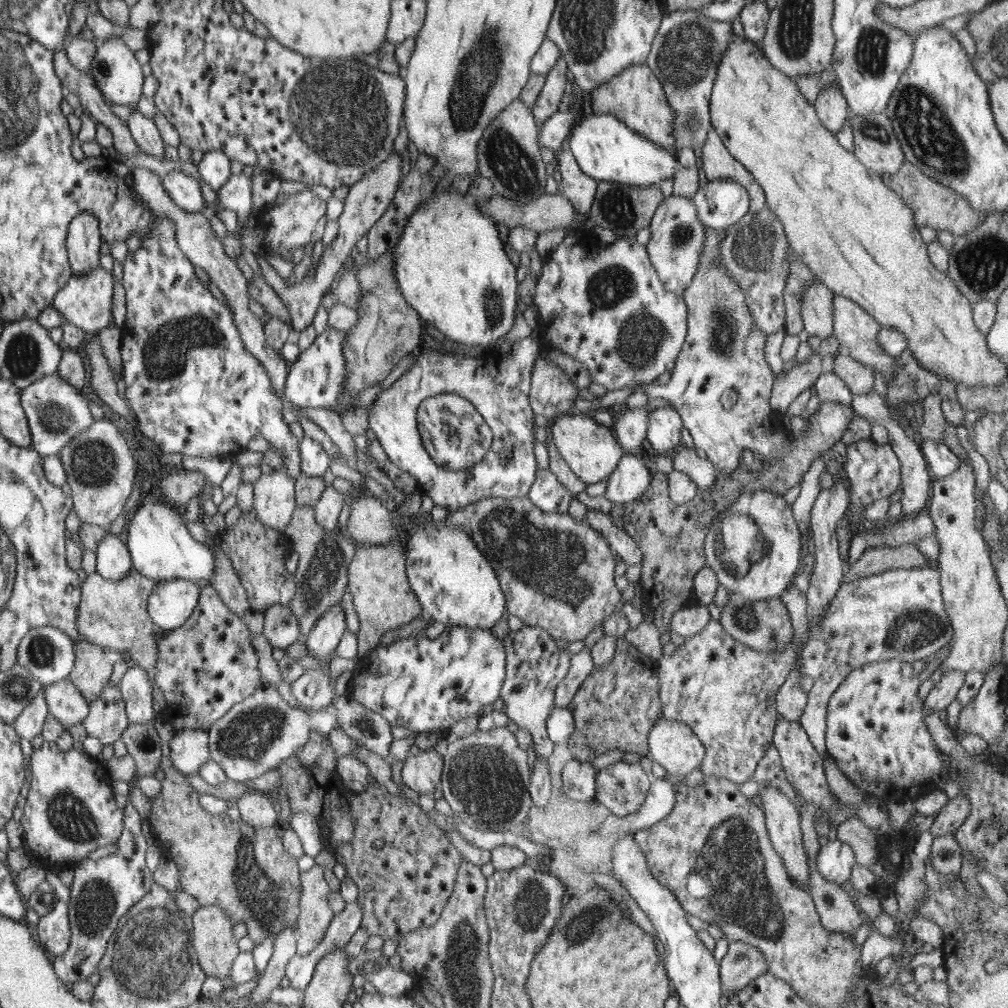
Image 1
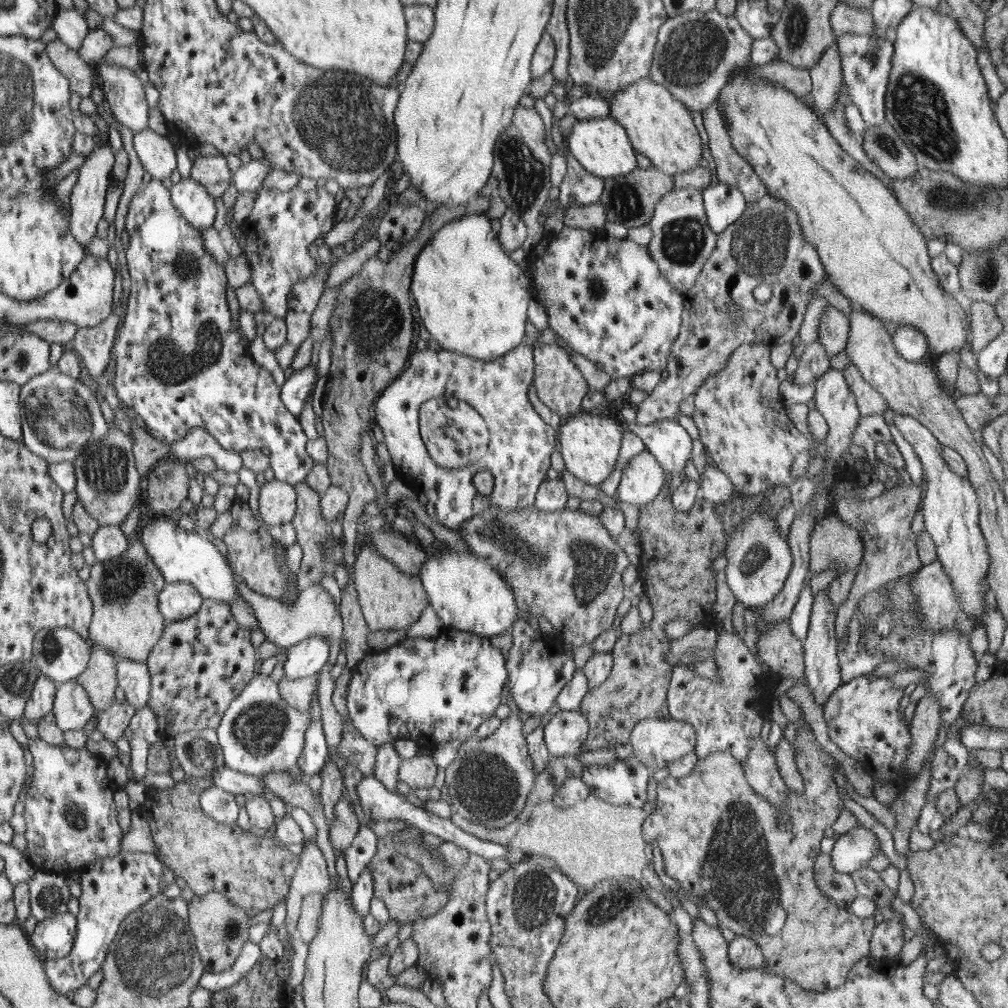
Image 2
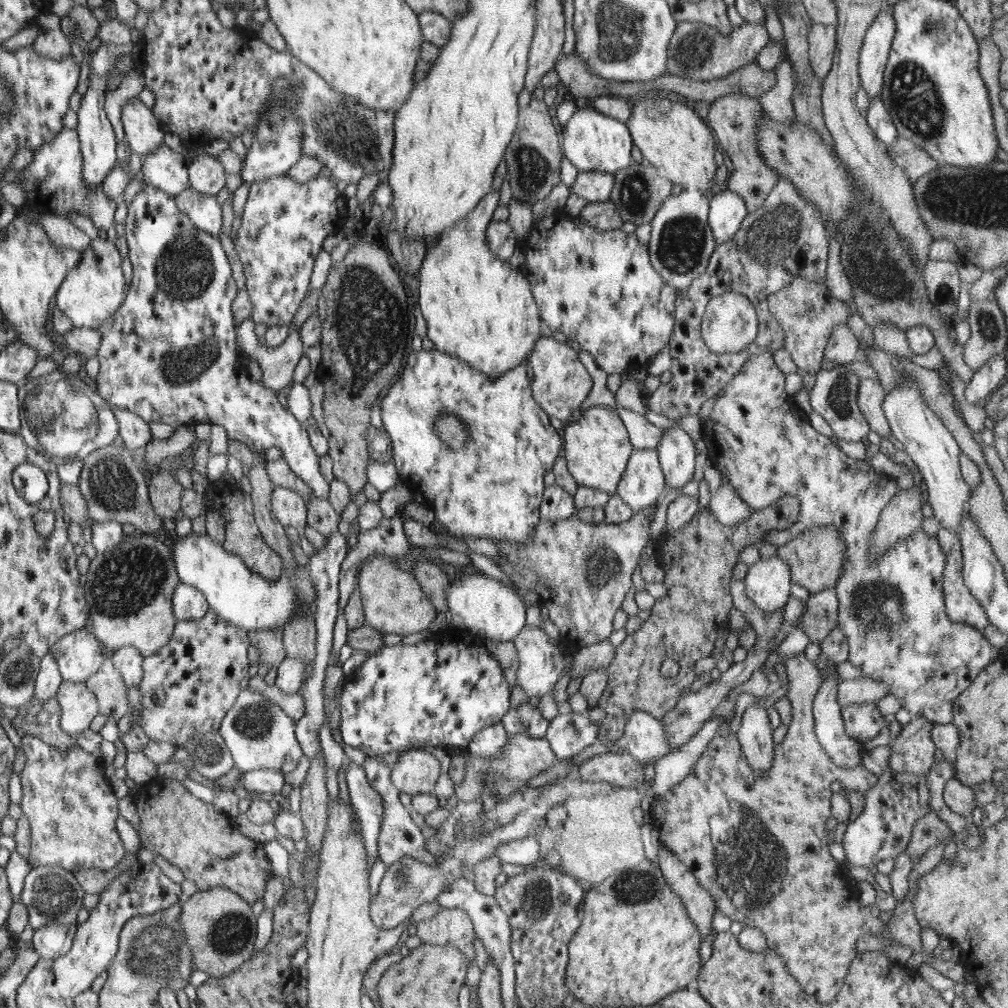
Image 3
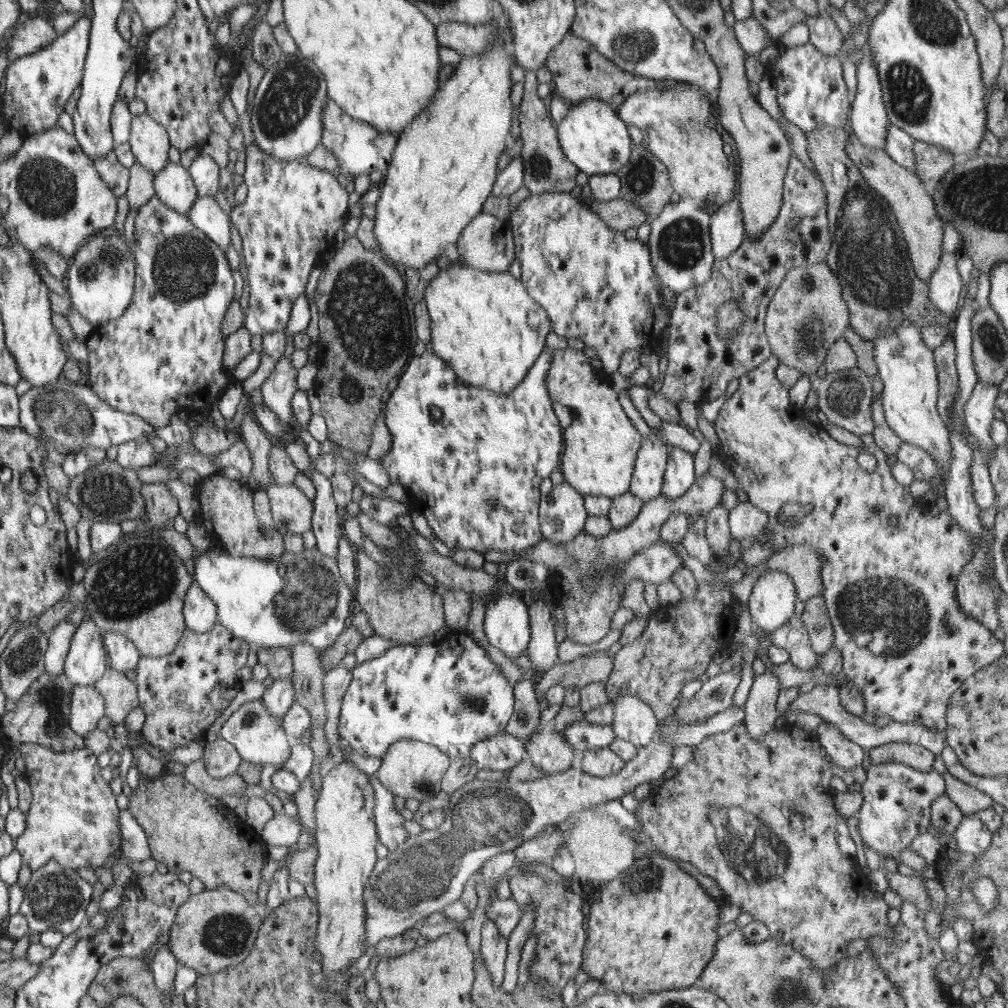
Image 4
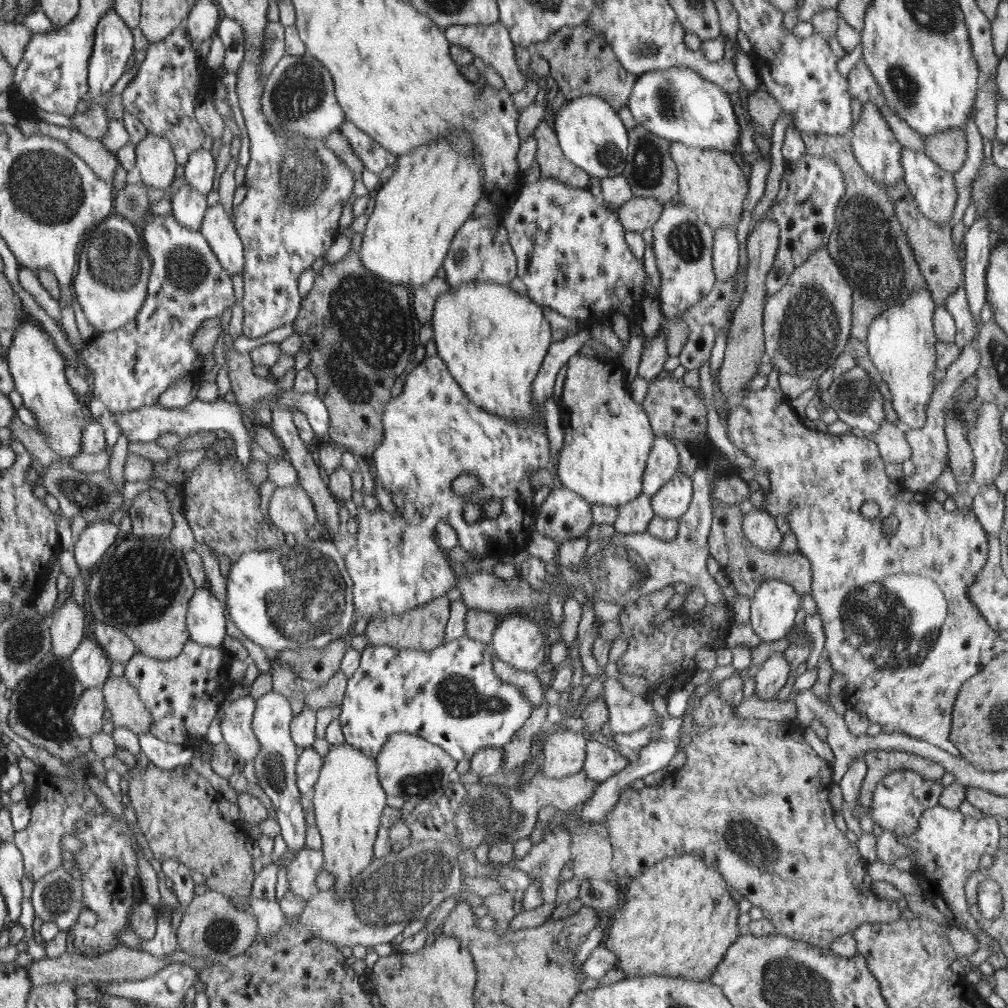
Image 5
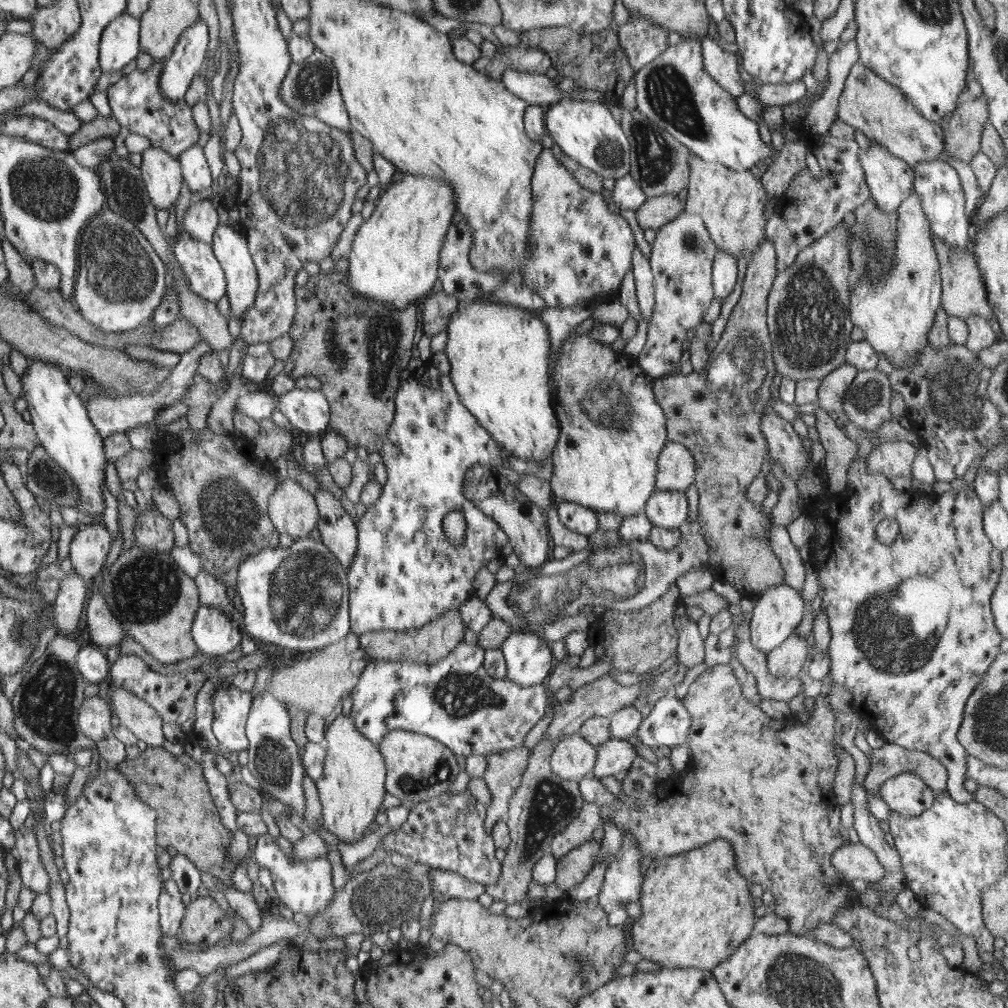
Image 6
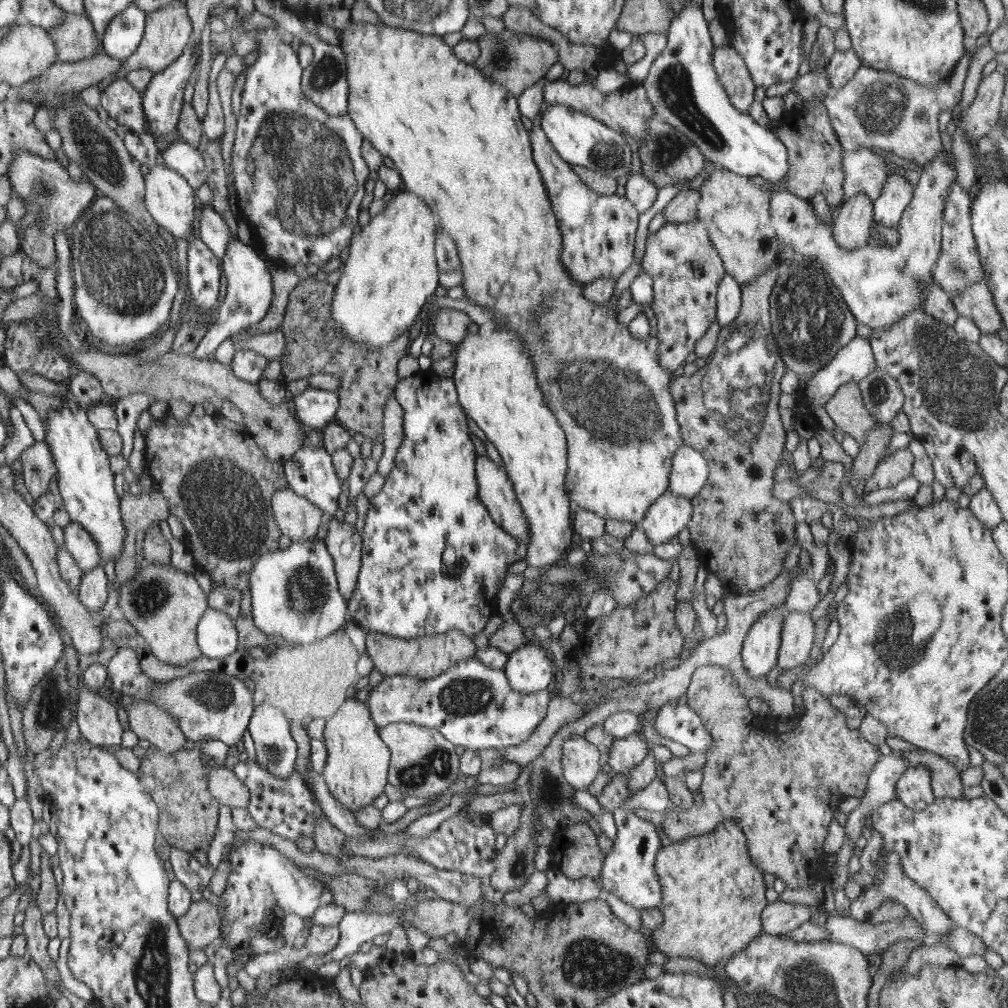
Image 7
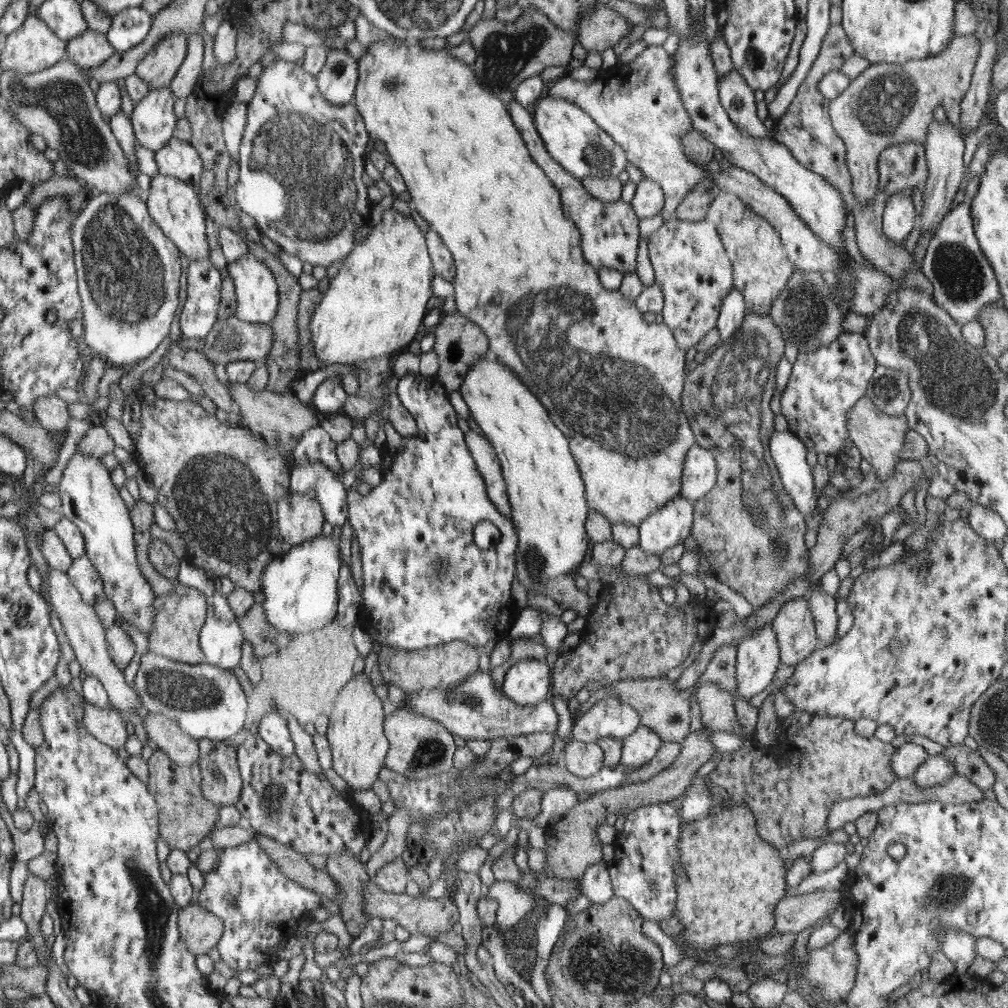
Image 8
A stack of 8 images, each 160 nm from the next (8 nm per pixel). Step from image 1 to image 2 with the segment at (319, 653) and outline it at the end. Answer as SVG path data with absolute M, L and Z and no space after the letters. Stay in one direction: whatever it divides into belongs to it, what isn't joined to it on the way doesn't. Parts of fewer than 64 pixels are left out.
M310 636L287 650L284 678L296 680L320 671L328 660L330 643L325 636Z

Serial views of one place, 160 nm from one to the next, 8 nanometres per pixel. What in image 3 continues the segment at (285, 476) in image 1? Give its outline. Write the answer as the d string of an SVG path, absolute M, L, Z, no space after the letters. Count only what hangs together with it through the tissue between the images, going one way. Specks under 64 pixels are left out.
M274 487L271 494L271 510L284 527L306 526L306 508L300 494L284 487Z

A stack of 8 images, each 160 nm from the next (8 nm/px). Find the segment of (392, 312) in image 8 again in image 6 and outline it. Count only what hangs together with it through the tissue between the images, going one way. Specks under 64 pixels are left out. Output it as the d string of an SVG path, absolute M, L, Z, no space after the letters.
M407 173L402 180L391 184L379 199L370 218L362 221L352 242L346 272L349 288L353 288L353 292L357 292L359 296L380 304L406 308L409 304L414 304L415 300L426 297L426 292L430 292L438 280L438 254L441 254L438 250L444 248L444 234L448 234L452 226L453 216L457 212L457 199L447 182L432 176L414 176Z

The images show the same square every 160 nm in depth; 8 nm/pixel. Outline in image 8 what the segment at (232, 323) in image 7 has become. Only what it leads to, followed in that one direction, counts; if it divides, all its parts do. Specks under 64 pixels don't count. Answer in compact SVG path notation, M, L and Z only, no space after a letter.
M252 254L227 265L237 296L234 316L253 323L271 323L280 306L280 294L272 271Z

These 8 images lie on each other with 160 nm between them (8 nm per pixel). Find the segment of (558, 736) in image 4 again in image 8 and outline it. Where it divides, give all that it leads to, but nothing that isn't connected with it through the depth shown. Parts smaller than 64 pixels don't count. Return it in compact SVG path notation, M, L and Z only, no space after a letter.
M570 740L565 747L565 767L580 778L596 774L604 765L604 753L598 743Z

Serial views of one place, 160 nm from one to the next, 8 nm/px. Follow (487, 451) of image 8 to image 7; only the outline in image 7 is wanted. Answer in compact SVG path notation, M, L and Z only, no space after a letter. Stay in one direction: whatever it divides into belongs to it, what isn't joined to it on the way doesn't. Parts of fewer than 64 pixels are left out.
M488 455L477 460L478 497L492 517L522 544L529 542L529 526L518 503L512 481Z

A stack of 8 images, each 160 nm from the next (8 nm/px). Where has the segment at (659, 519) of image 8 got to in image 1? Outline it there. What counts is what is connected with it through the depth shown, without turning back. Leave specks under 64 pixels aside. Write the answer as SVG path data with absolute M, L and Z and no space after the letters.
M658 408L649 414L646 449L671 456L681 445L682 419L674 408Z

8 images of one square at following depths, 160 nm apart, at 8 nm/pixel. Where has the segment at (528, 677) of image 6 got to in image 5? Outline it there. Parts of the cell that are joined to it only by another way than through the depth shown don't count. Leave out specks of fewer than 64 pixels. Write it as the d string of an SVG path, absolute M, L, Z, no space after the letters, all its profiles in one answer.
M522 612L499 619L490 645L494 656L514 668L535 674L534 670L546 656L544 636L540 634L537 622L530 614Z

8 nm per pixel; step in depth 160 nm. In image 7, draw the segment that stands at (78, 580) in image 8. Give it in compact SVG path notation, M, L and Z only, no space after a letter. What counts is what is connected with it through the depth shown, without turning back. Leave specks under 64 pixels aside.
M103 565L92 567L81 576L79 596L81 603L92 612L98 612L108 596L108 578Z

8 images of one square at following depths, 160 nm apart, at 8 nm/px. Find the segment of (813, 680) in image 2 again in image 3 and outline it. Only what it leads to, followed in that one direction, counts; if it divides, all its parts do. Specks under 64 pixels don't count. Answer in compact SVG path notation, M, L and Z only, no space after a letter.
M823 679L813 700L815 735L834 764L847 769L861 764L864 748L847 735L841 706L837 701L836 679Z

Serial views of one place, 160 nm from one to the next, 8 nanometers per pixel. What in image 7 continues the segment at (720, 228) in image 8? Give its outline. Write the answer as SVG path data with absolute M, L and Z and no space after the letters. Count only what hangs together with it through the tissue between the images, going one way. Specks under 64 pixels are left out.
M717 168L708 175L699 190L697 219L707 226L710 240L719 252L725 272L738 284L746 285L761 276L778 261L779 242L769 213L770 191L753 185L749 177L743 177Z

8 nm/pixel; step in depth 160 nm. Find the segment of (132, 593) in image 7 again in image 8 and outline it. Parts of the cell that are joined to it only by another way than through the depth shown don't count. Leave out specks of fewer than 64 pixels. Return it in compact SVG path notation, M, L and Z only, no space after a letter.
M180 583L173 588L169 594L157 595L153 604L155 610L153 630L148 634L149 650L152 654L166 656L175 661L182 661L186 664L200 664L205 662L205 654L200 646L200 634L204 626L206 614L206 597L202 594L202 606L178 606L176 600L186 594L186 588Z

